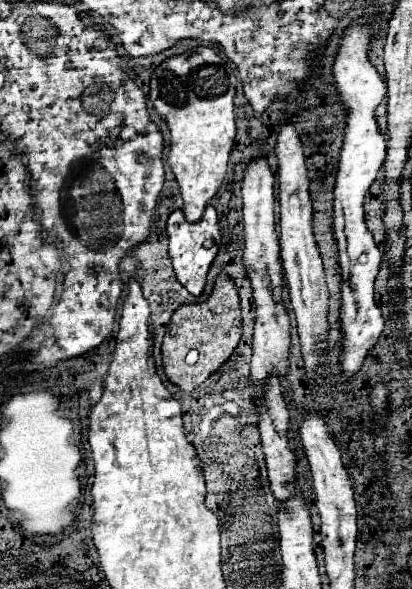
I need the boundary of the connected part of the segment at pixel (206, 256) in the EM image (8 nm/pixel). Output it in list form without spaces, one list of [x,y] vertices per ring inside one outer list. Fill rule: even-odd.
[[[208,206],[204,210],[204,216],[198,220],[198,222],[188,222],[182,214],[182,210],[174,210],[170,216],[168,216],[168,238],[170,238],[170,244],[168,244],[168,254],[170,254],[170,260],[172,260],[172,266],[174,266],[174,274],[178,278],[178,282],[194,296],[202,294],[204,290],[204,284],[206,284],[206,274],[208,274],[208,268],[218,252],[218,240],[220,240],[220,228],[218,228],[218,220],[216,220],[216,210],[212,206]],[[206,240],[212,240],[214,244],[210,248],[204,246]]]

